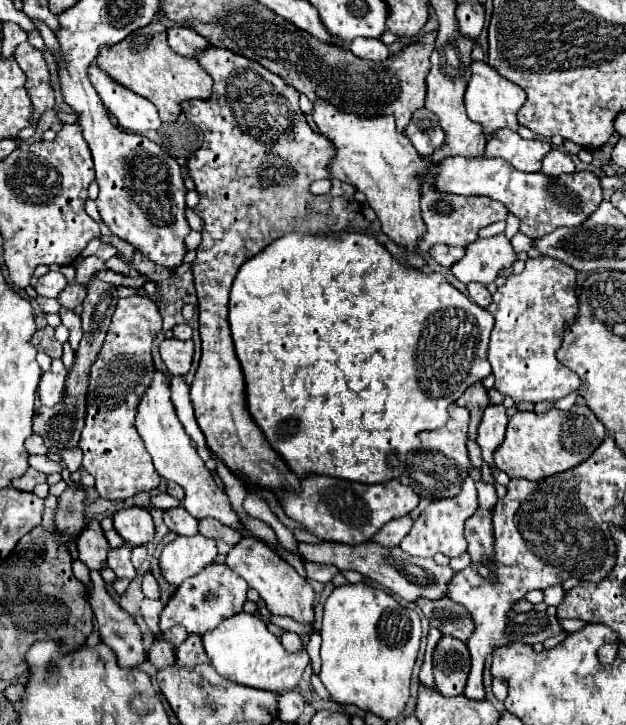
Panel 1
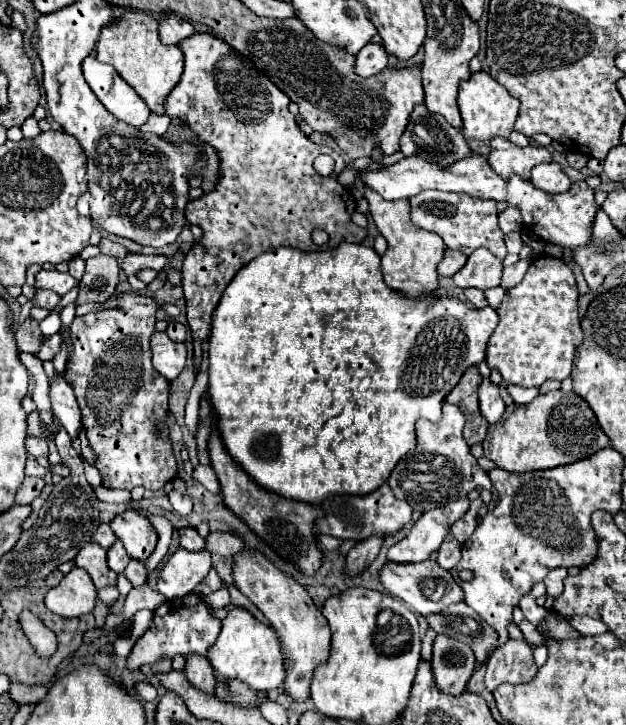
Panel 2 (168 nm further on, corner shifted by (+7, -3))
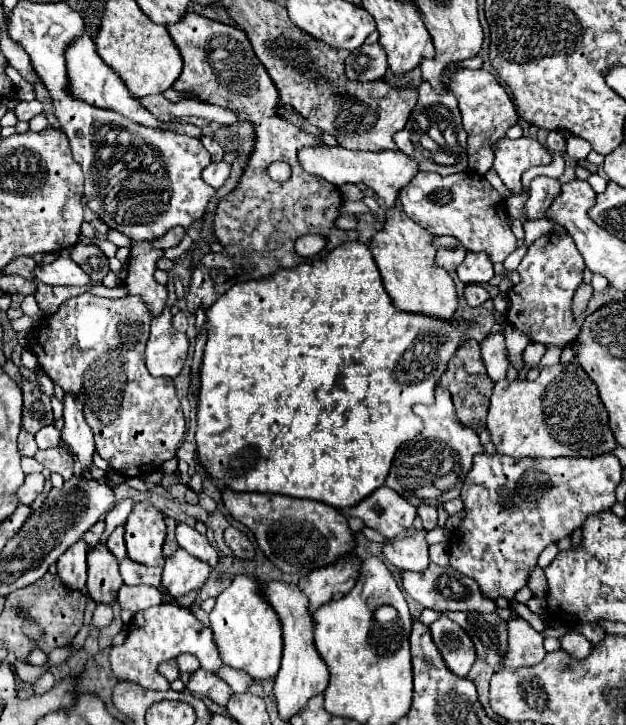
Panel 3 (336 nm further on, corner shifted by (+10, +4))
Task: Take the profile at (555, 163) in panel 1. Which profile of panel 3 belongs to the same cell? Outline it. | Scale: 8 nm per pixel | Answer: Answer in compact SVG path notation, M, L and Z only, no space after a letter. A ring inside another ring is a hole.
M536 177L530 183L530 197L526 203L526 219L542 219L548 205L552 203L552 197L560 193L560 181L552 177Z

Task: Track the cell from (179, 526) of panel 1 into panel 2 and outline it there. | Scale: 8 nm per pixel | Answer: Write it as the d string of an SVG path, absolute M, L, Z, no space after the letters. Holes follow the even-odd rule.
M187 526L187 528L181 528L181 548L189 552L201 552L205 550L205 540L197 534L195 528Z

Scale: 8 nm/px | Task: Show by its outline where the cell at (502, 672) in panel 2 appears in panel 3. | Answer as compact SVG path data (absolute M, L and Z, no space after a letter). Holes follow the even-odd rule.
M518 615L508 621L508 649L502 659L504 669L520 669L538 665L546 651L542 647L544 637L532 629L532 625Z

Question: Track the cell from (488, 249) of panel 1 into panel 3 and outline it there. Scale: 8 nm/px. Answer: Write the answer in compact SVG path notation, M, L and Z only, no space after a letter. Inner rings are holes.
M468 251L456 273L462 283L488 283L494 277L494 267L492 261L488 261L488 255Z

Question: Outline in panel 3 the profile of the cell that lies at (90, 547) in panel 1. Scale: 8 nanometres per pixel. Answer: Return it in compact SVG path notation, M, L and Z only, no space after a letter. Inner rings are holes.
M96 545L88 549L88 593L96 603L112 603L118 589L122 587L122 577L118 573L118 561L106 549L106 545Z

